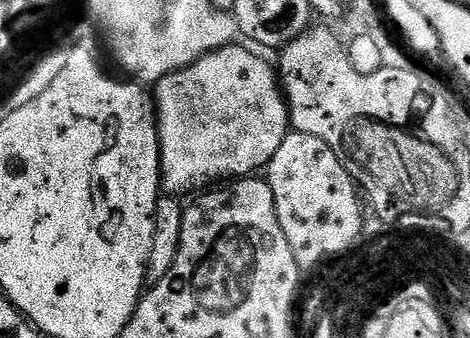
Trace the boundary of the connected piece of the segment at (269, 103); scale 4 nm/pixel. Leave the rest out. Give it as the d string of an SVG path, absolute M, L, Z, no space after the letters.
M223 45L216 51L209 51L192 65L164 76L153 91L152 107L156 112L162 169L160 187L170 197L193 196L219 181L237 181L261 172L288 134L288 108L271 64L269 67L242 47Z

